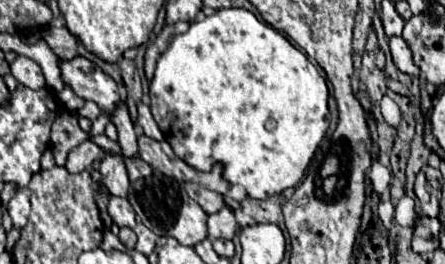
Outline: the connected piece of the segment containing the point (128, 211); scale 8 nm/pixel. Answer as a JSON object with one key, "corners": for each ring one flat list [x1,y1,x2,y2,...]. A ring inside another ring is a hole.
{"corners":[[100,181,99,186,103,192,109,196,109,205,107,205,107,213,111,215,113,223,119,225,119,227,135,227,135,213,133,213,133,207,131,203,125,199,125,197,115,197,110,195,108,189]]}

